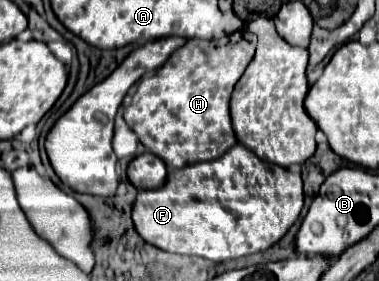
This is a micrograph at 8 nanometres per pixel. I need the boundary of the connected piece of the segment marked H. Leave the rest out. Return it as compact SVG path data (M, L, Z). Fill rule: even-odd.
M243 29L235 31L229 37L221 37L219 43L201 43L197 39L185 39L185 45L179 47L163 67L157 69L155 77L143 77L137 93L133 95L133 103L125 109L125 121L135 131L139 141L147 151L157 155L167 163L167 167L179 169L199 161L211 161L221 157L227 149L237 143L233 133L231 115L229 115L229 99L235 83L241 79L243 71L251 63L255 55L257 37Z

